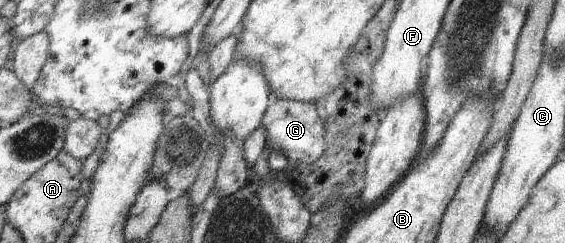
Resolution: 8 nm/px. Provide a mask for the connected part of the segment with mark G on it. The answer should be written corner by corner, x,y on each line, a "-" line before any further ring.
278,98
264,113
261,125
266,131
267,145
271,151
281,151
288,159
289,165
282,172
271,172
279,180
286,180
288,171
293,171
299,164
310,164
326,153
325,137
327,132
321,123
317,107
312,102

